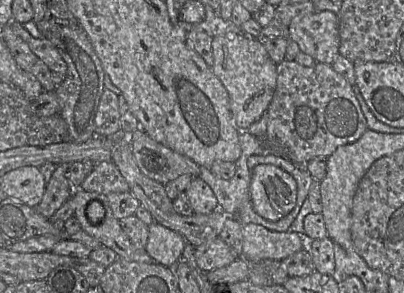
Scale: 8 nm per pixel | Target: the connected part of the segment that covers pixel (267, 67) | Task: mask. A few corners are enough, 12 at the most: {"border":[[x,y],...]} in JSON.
{"border":[[213,37],[213,73],[238,130],[268,109],[277,64],[263,41]]}

